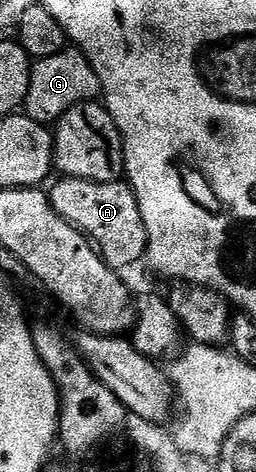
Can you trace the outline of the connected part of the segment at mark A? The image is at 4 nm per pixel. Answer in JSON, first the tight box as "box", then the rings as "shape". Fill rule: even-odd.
{"box":[47,176,149,270],"shape":[[[70,176],[58,179],[58,184],[53,189],[48,189],[47,195],[53,203],[53,208],[63,219],[73,228],[82,232],[90,244],[101,253],[101,257],[113,268],[126,270],[132,264],[137,264],[146,259],[149,239],[147,238],[148,228],[143,222],[143,214],[139,210],[137,195],[132,187],[125,182],[91,182],[90,180],[80,180]]]}

